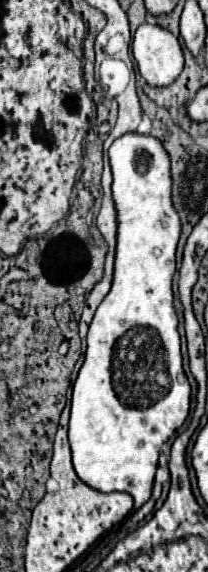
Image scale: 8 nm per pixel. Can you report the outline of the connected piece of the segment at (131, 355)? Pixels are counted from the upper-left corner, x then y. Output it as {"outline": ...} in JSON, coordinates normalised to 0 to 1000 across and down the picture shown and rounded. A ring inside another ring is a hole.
{"outline":[[[596,234],[567,245],[538,248],[519,262],[519,280],[538,290],[538,346],[558,360],[558,448],[548,448],[548,483],[538,483],[538,503],[519,517],[490,524],[471,535],[452,559],[423,573],[423,612],[404,619],[404,636],[375,650],[375,661],[346,675],[346,713],[337,713],[337,783],[346,783],[346,815],[375,829],[375,836],[423,846],[452,857],[481,860],[615,860],[644,871],[644,892],[663,892],[683,881],[721,874],[731,864],[731,846],[740,846],[740,829],[760,815],[760,794],[769,780],[885,741],[904,720],[913,720],[913,671],[894,664],[894,654],[875,647],[875,622],[865,622],[865,584],[856,584],[856,552],[837,545],[837,517],[827,517],[827,483],[846,476],[846,430],[865,416],[865,381],[846,367],[827,364],[827,311],[817,311],[817,276],[779,255],[769,245],[731,238],[673,238],[673,234]]]}

